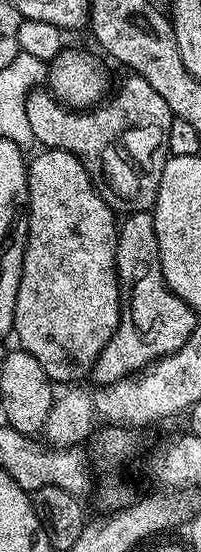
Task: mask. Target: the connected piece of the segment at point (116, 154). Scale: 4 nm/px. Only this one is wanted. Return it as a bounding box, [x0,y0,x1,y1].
[26,74,176,214]

